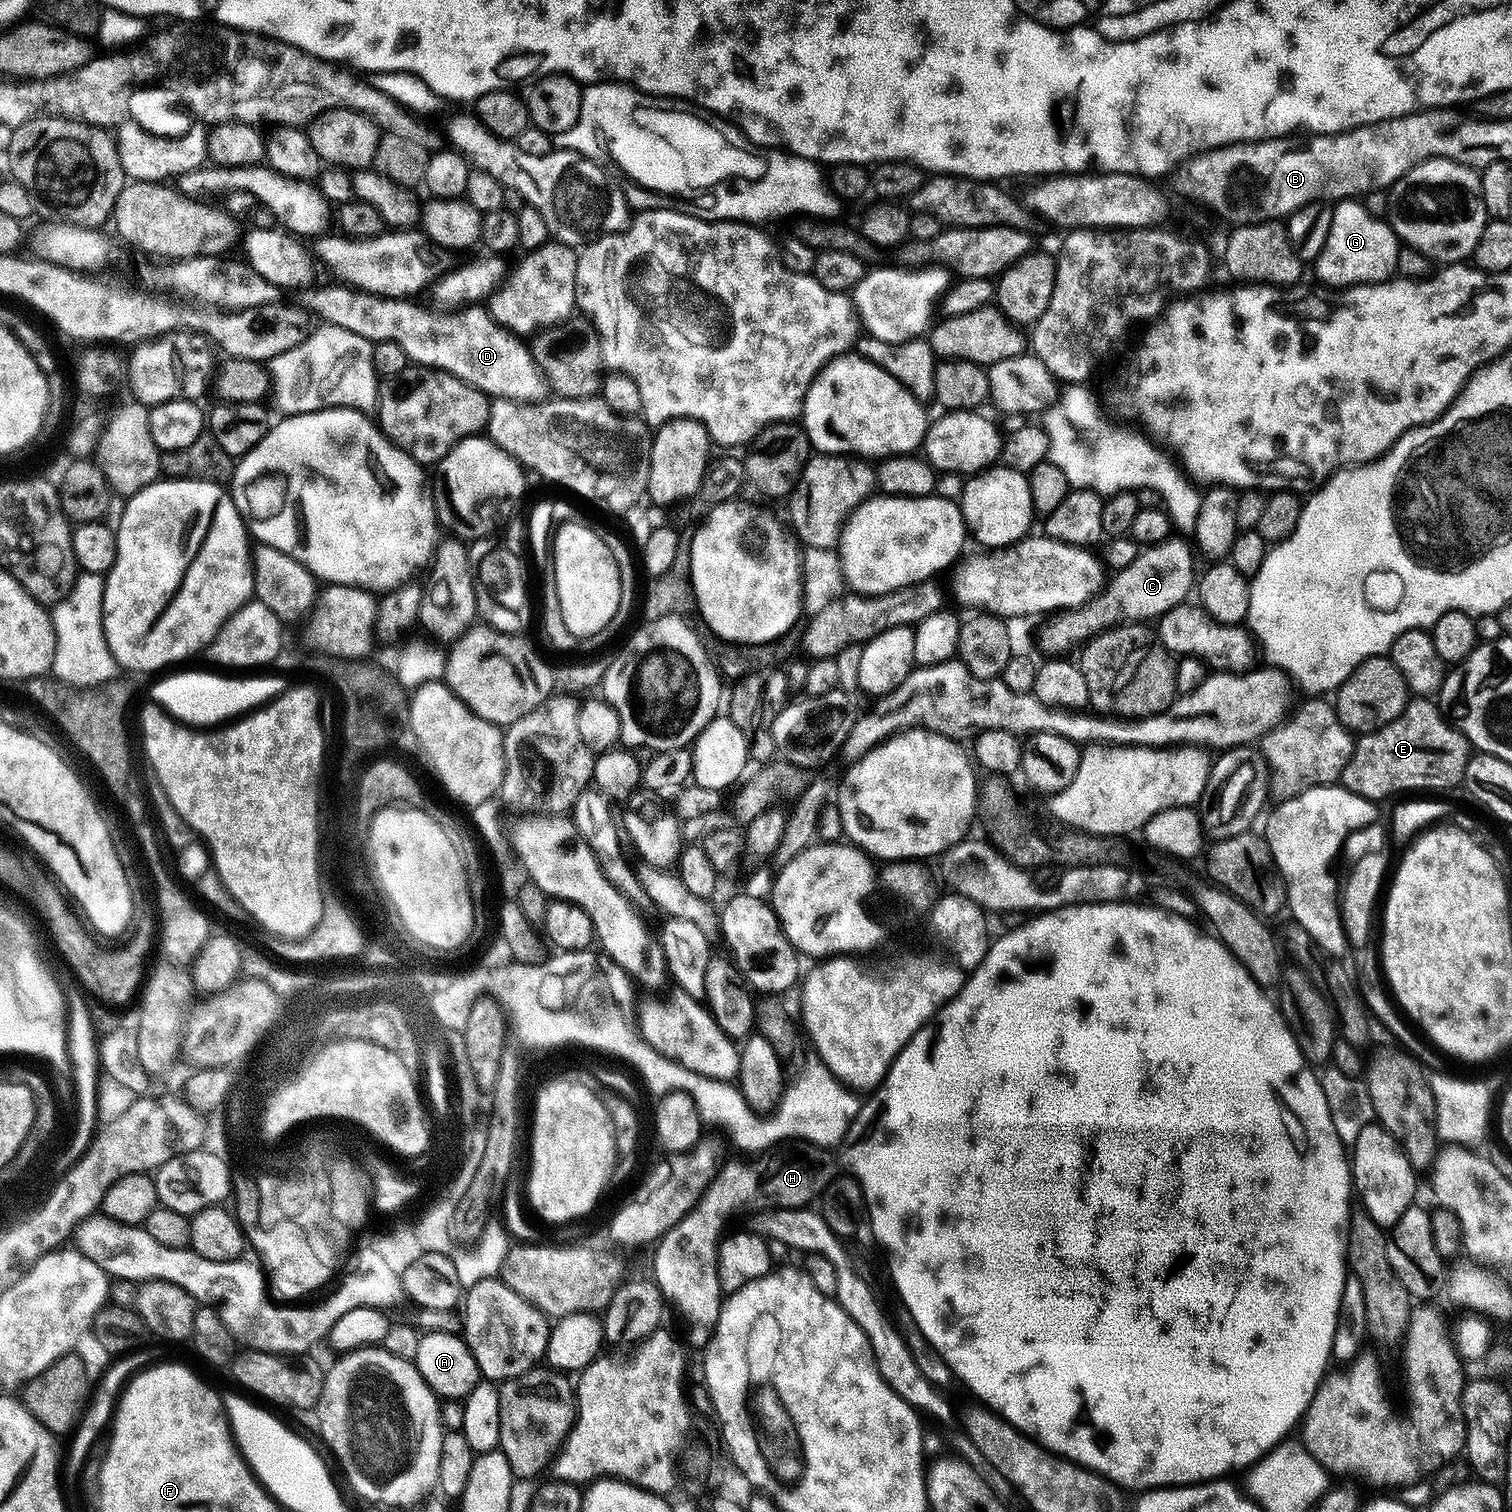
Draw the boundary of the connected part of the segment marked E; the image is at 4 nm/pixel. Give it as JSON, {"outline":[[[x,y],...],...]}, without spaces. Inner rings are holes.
{"outline":[[[1412,698],[1394,722],[1376,732],[1363,733],[1353,743],[1352,756],[1344,767],[1342,784],[1354,794],[1373,802],[1381,802],[1395,792],[1412,792],[1415,788],[1452,788],[1463,781],[1469,755],[1468,740],[1450,723],[1439,703],[1432,698]]]}

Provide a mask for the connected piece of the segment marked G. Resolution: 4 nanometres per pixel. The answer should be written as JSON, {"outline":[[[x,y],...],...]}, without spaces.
{"outline":[[[1356,198],[1339,201],[1330,218],[1330,235],[1326,246],[1314,262],[1316,276],[1321,285],[1332,290],[1352,288],[1356,284],[1380,284],[1393,279],[1402,244],[1387,219],[1370,214]]]}

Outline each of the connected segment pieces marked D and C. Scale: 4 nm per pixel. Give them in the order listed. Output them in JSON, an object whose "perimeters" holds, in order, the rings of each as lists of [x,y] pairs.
{"perimeters":[[[[341,283],[328,285],[326,288],[309,286],[299,293],[298,300],[303,307],[327,324],[338,326],[342,330],[350,330],[350,334],[358,334],[358,338],[378,342],[398,342],[402,350],[406,350],[409,361],[413,365],[424,364],[428,370],[443,370],[462,378],[479,392],[485,392],[490,398],[501,400],[521,400],[524,404],[537,403],[549,395],[548,383],[544,381],[540,367],[534,362],[531,347],[514,332],[502,327],[488,313],[484,306],[460,306],[455,310],[437,310],[435,307],[423,308],[412,298],[393,298],[391,296],[376,296],[373,292],[361,292],[351,286]]],[[[1169,538],[1160,544],[1149,544],[1141,547],[1137,551],[1134,562],[1130,566],[1119,569],[1116,576],[1107,581],[1104,587],[1096,593],[1092,599],[1085,601],[1084,604],[1075,608],[1065,608],[1055,614],[1049,615],[1043,621],[1044,625],[1040,628],[1040,633],[1036,636],[1036,644],[1048,658],[1060,658],[1068,651],[1079,649],[1088,643],[1093,636],[1099,636],[1101,632],[1106,632],[1110,628],[1117,627],[1125,622],[1152,622],[1164,616],[1170,609],[1179,604],[1185,603],[1189,599],[1188,591],[1193,591],[1194,581],[1197,579],[1197,569],[1192,569],[1193,549],[1183,544],[1180,538]]]]}

